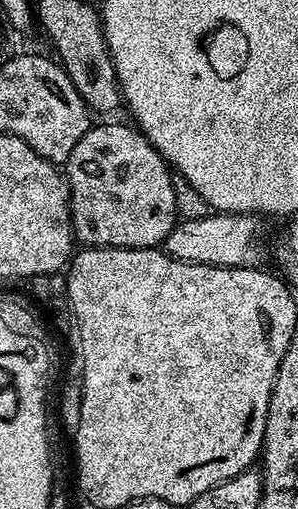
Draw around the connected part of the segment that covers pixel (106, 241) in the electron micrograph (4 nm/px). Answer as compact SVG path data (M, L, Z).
M105 120L102 126L90 125L89 131L75 144L63 173L69 184L69 216L73 219L73 236L86 247L122 246L125 250L148 250L164 243L171 228L177 225L175 188L171 167L144 134L132 125Z

